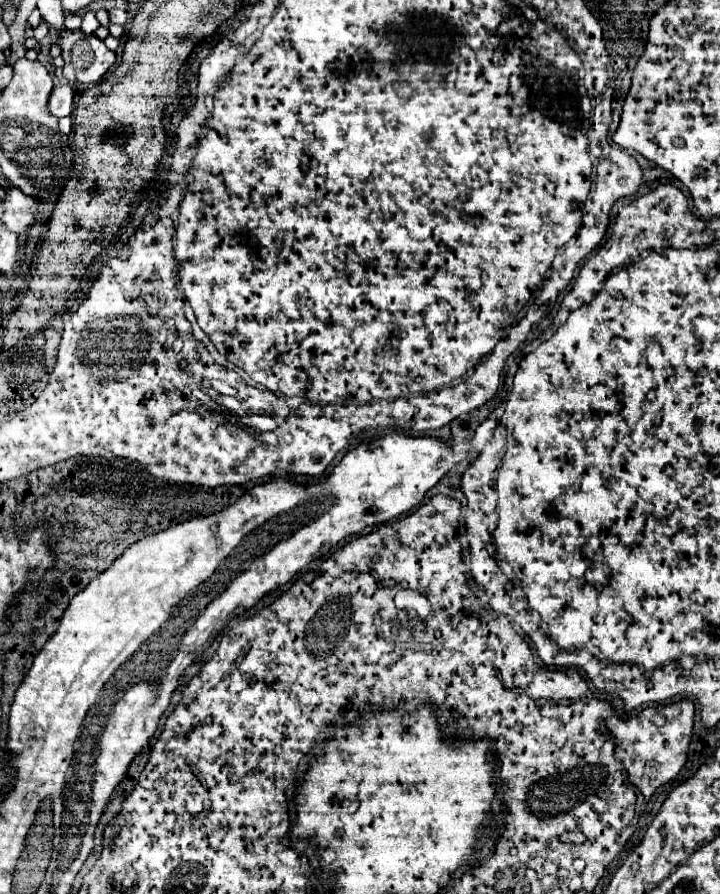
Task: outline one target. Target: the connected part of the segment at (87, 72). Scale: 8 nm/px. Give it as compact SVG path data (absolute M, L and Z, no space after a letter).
M63 30L57 38L61 56L65 60L63 74L69 84L95 84L115 64L115 52L111 52L103 40L95 34L83 34L81 30Z

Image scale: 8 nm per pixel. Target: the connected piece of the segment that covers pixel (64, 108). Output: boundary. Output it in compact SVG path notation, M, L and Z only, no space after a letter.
M69 84L55 86L53 92L51 92L51 96L49 96L47 108L57 118L71 116L71 110L73 110L73 88Z

